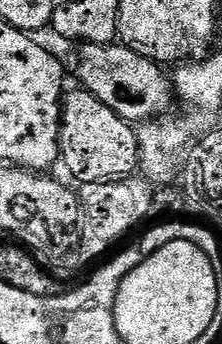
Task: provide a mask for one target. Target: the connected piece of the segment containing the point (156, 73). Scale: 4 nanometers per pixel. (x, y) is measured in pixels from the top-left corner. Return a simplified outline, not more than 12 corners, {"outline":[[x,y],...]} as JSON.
{"outline":[[116,42],[82,43],[80,86],[128,123],[164,116],[174,80]]}

